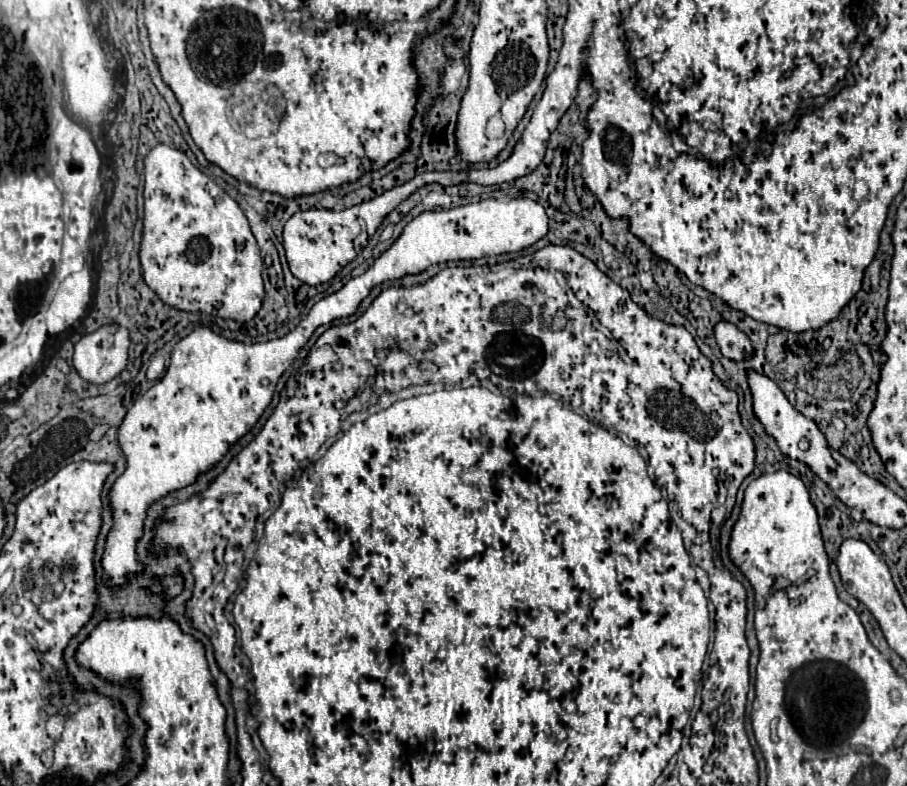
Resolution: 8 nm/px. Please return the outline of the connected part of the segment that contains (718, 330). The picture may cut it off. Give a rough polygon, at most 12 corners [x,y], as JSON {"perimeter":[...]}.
{"perimeter":[[720,320],[714,326],[722,356],[746,360],[752,344],[734,324]]}

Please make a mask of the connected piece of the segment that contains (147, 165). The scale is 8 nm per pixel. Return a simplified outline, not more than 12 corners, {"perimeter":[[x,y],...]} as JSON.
{"perimeter":[[182,150],[144,158],[140,266],[176,310],[246,324],[264,260]]}

